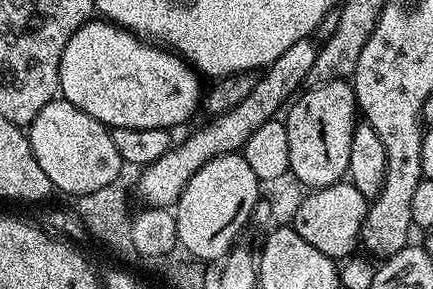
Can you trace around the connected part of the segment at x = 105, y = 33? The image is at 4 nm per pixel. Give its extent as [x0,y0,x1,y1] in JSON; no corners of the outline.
[58,18,204,130]

